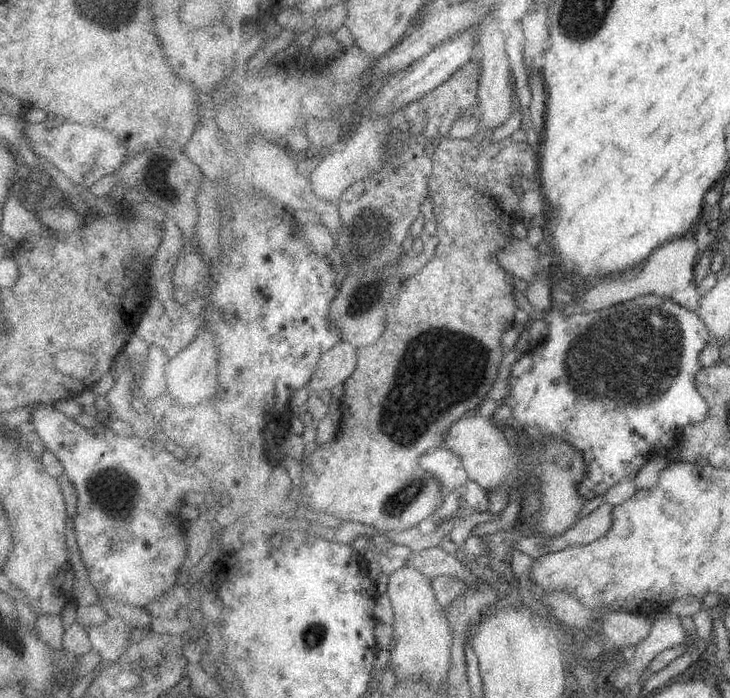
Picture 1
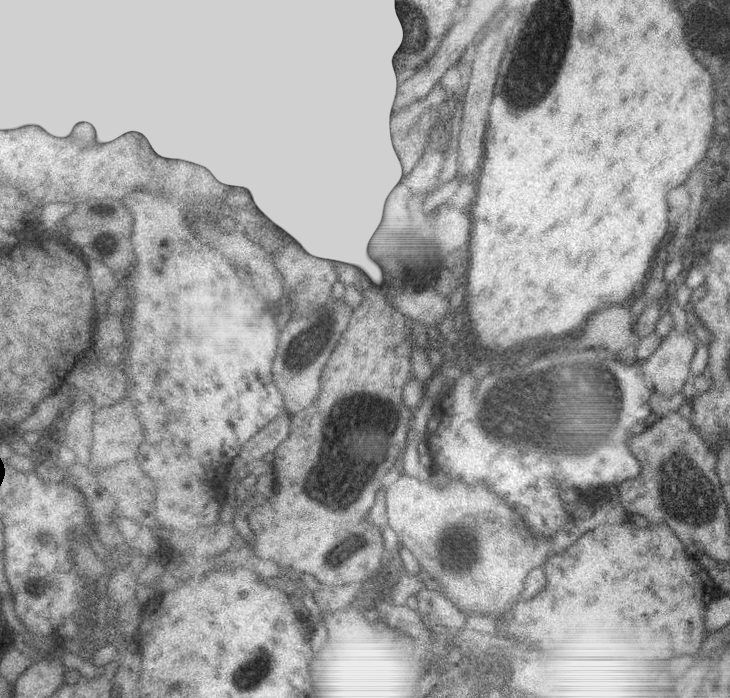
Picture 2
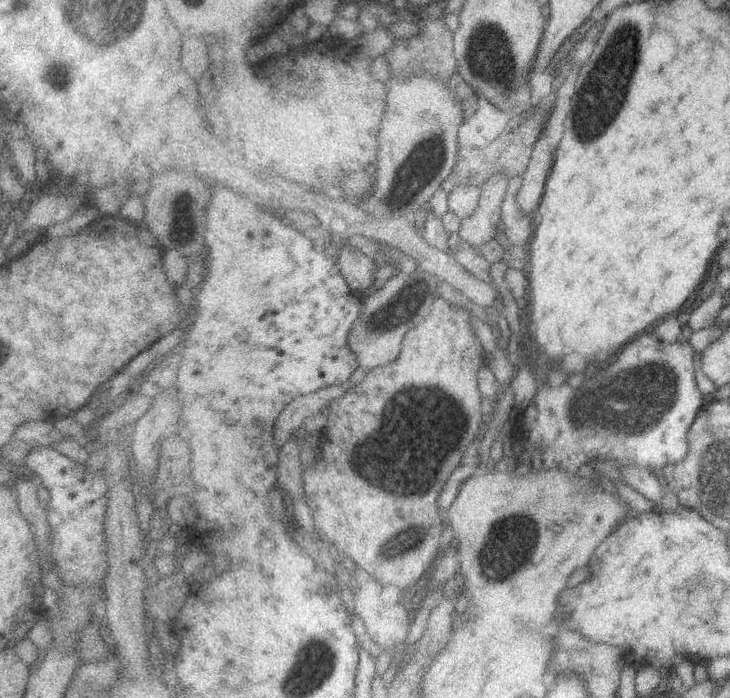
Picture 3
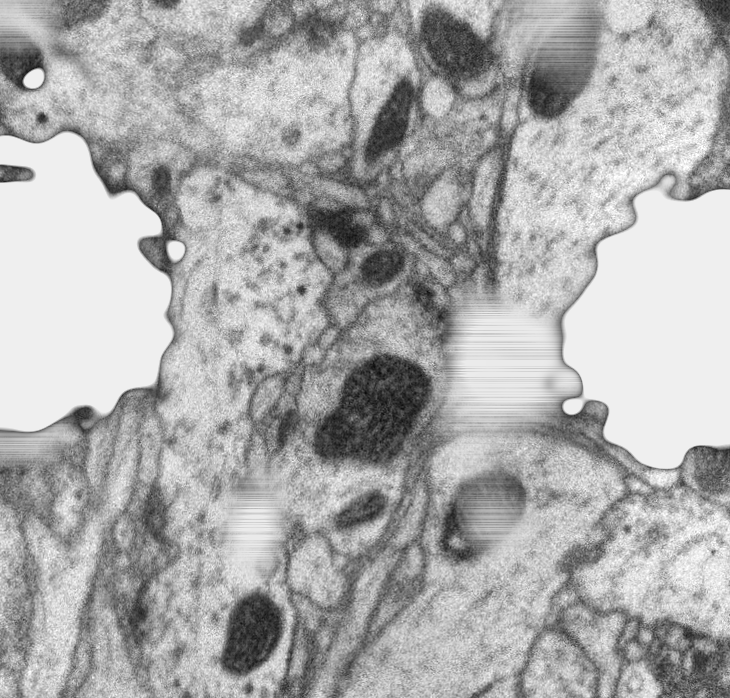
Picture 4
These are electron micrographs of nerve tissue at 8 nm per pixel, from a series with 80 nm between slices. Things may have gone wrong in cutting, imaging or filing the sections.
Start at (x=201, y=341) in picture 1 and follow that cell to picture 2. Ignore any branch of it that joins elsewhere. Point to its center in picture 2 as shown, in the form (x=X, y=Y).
(x=116, y=430)

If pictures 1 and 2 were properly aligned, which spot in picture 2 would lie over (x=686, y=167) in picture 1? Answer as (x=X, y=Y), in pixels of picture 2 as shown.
(x=634, y=230)

